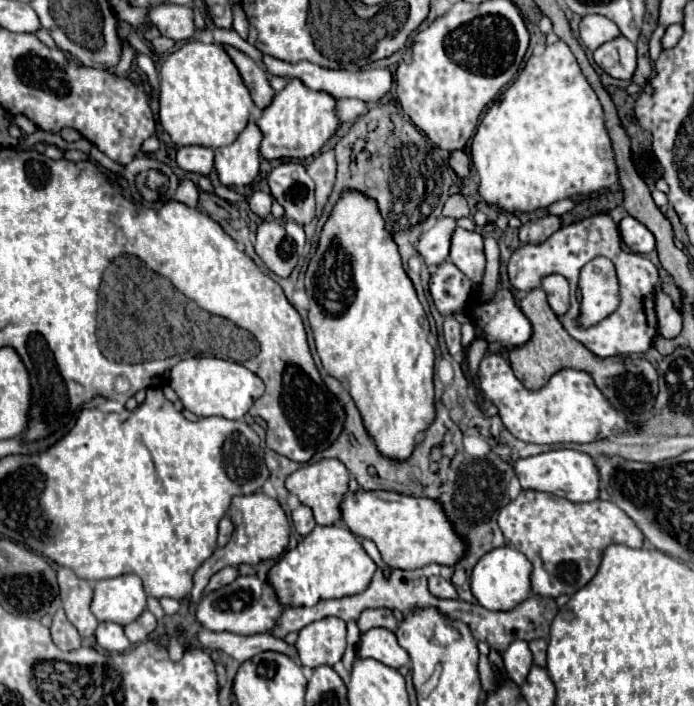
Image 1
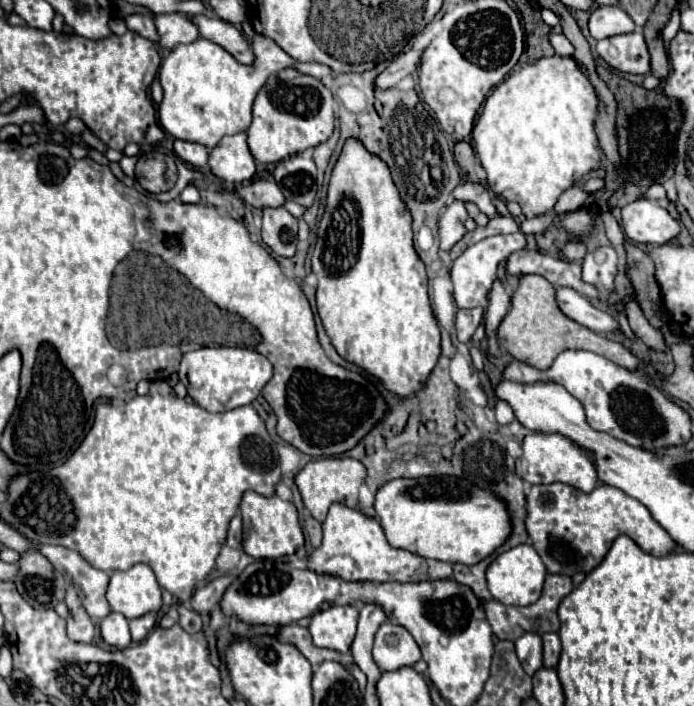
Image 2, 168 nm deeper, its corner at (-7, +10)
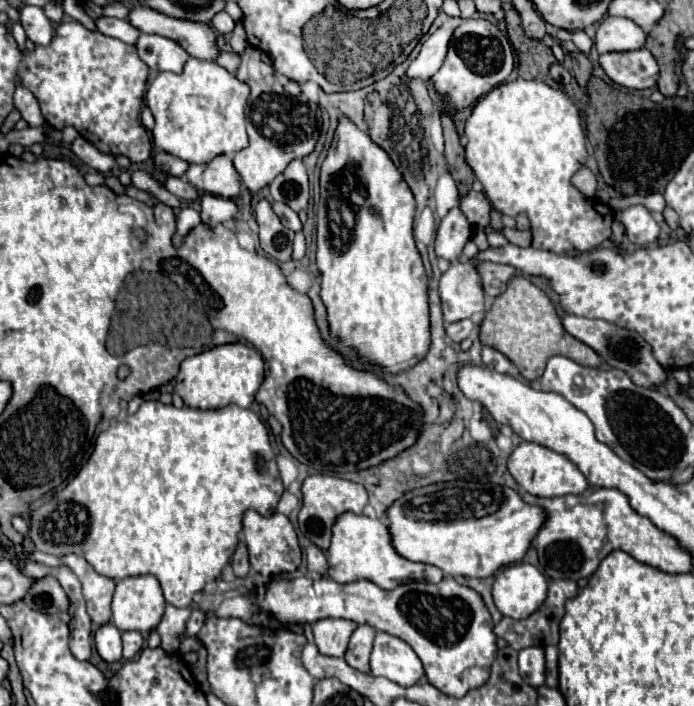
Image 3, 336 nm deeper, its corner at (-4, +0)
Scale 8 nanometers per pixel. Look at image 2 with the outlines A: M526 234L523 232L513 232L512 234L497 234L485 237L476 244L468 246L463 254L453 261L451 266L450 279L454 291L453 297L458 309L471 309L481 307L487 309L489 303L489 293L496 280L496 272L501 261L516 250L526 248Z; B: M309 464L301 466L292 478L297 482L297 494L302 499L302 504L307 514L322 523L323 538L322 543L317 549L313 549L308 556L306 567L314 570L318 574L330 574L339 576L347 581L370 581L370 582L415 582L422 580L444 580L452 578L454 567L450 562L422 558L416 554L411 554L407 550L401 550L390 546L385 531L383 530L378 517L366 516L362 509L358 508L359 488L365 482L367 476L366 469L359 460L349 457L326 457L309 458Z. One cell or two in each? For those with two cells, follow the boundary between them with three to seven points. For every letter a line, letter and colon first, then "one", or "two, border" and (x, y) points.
A: one
B: two, border (357, 508), (334, 502), (328, 508), (325, 518), (321, 522)

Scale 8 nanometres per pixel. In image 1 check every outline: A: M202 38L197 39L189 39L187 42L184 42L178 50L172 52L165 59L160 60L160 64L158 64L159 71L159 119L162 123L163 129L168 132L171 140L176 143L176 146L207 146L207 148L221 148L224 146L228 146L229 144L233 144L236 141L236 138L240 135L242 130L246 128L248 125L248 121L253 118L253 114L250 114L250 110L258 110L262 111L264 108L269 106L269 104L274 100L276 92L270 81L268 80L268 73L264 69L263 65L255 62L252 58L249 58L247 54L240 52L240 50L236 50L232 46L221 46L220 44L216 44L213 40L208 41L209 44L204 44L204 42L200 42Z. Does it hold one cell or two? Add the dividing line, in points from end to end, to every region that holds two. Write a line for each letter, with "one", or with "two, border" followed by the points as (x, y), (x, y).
A: two, border (224, 47), (225, 52), (239, 71), (241, 80), (249, 91), (249, 96), (255, 107)

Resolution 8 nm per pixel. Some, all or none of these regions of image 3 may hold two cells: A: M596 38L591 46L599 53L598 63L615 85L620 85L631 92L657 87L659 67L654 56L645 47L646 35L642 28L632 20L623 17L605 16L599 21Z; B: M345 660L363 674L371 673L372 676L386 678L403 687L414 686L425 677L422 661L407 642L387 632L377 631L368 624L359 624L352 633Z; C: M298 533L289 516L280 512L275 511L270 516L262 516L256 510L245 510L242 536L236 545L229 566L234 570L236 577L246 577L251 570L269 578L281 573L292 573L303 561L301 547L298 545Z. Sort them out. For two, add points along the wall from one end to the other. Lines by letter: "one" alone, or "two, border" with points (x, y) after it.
A: two, border (644, 47), (625, 51), (608, 51), (599, 54)
B: two, border (376, 630), (369, 658), (371, 672)
C: two, border (241, 536), (247, 549), (248, 562), (251, 569)

